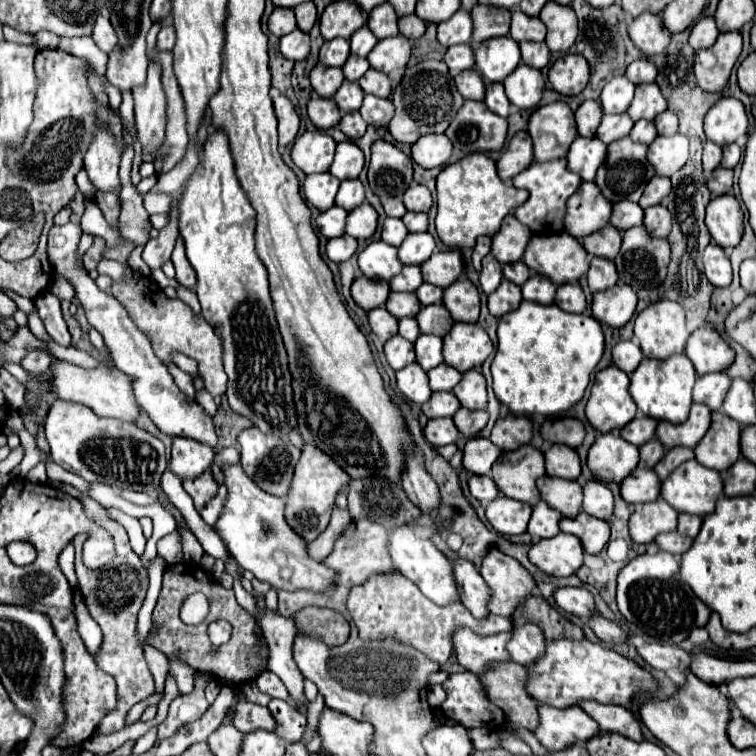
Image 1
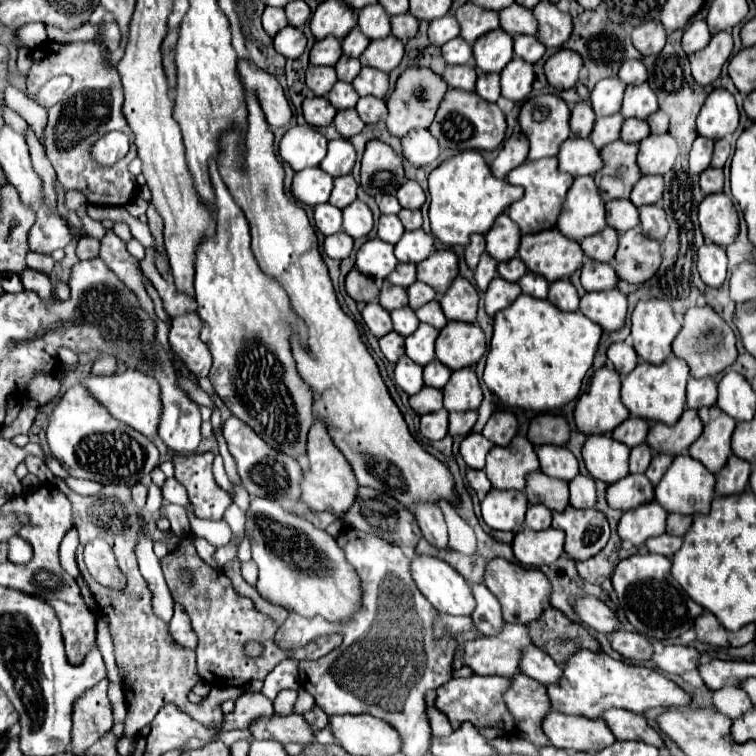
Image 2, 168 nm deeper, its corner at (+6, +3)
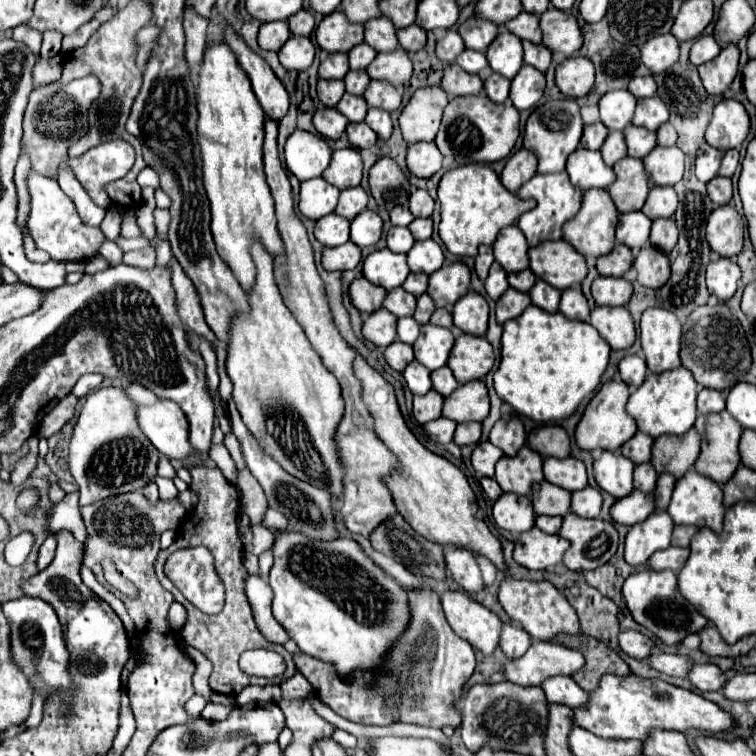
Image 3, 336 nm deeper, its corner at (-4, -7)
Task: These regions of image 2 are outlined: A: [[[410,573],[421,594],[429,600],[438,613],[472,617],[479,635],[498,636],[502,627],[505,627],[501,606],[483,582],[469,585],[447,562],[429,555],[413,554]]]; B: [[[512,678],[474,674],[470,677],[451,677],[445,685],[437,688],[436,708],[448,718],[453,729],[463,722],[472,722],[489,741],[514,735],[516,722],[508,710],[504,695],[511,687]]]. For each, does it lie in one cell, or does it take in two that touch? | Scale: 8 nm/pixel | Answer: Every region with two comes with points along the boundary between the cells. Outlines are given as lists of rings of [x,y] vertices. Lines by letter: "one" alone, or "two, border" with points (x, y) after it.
A: two, border (470, 585), (469, 589), (475, 601), (472, 616)
B: one

